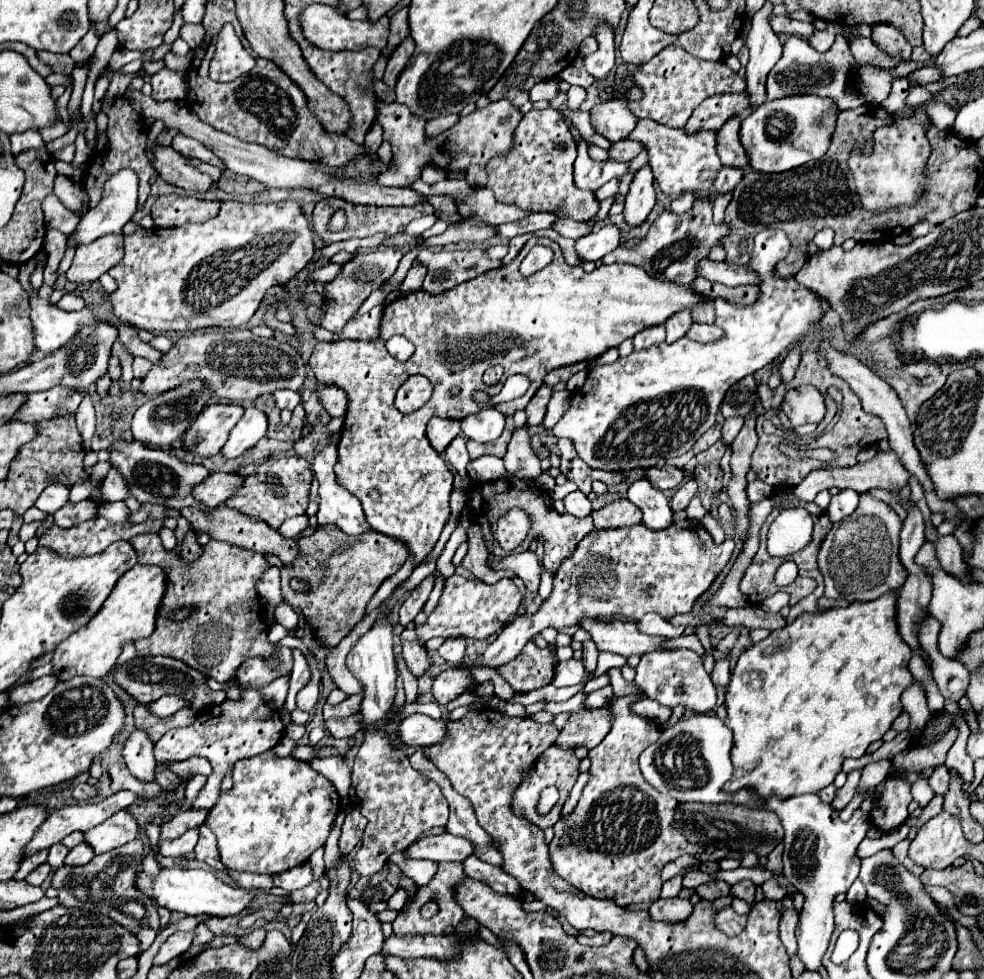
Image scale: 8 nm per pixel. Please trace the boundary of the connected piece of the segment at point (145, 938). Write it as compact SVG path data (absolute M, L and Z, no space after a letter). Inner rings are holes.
M142 927L136 936L141 943L140 951L135 956L138 959L154 942L157 932L150 927Z

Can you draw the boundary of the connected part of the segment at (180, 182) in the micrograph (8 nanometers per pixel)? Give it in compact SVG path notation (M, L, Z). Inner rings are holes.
M154 147L154 167L160 179L168 185L182 187L186 191L208 191L212 185L210 175L198 171L186 157L176 153L172 147Z

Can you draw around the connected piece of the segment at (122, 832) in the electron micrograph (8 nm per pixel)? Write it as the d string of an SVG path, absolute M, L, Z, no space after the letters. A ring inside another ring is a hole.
M128 809L118 811L104 823L96 825L96 829L90 829L84 833L84 843L88 843L96 855L112 851L116 847L122 847L124 843L132 841L140 833L140 827L136 825L134 817L128 815Z

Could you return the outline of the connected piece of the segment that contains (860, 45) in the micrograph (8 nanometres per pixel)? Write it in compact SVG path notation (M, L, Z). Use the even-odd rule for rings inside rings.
M854 37L848 45L850 45L850 51L858 65L874 65L878 69L888 69L888 71L898 65L890 55L886 57L882 51L878 51L878 47L872 43L872 39Z

